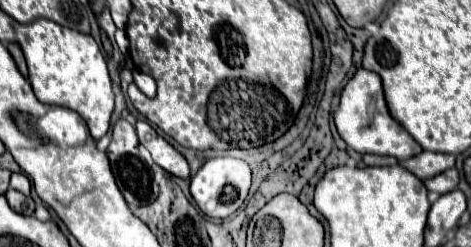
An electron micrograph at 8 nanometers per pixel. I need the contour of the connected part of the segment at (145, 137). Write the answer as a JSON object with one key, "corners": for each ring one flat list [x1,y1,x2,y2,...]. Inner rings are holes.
{"corners":[[137,121,135,127,137,127,139,143,147,147,147,151,151,153,153,161,159,167,163,167,167,173,175,177,189,179,189,163,177,149,173,149,161,135,157,135,157,131,147,121]]}

